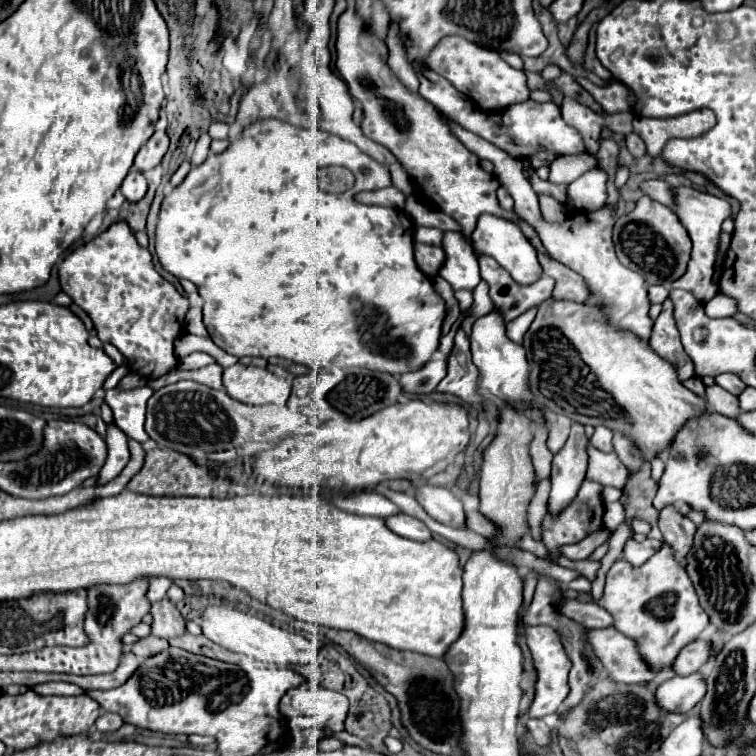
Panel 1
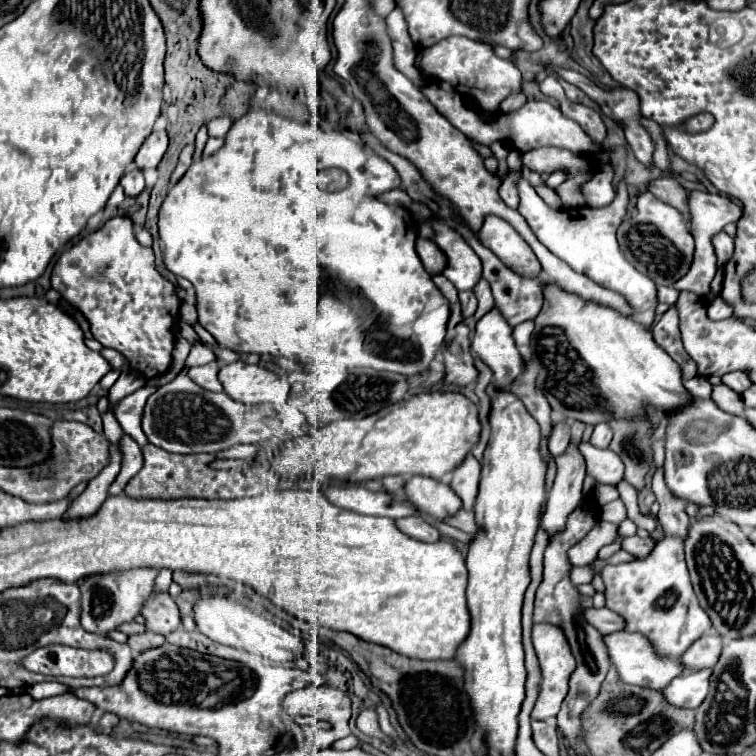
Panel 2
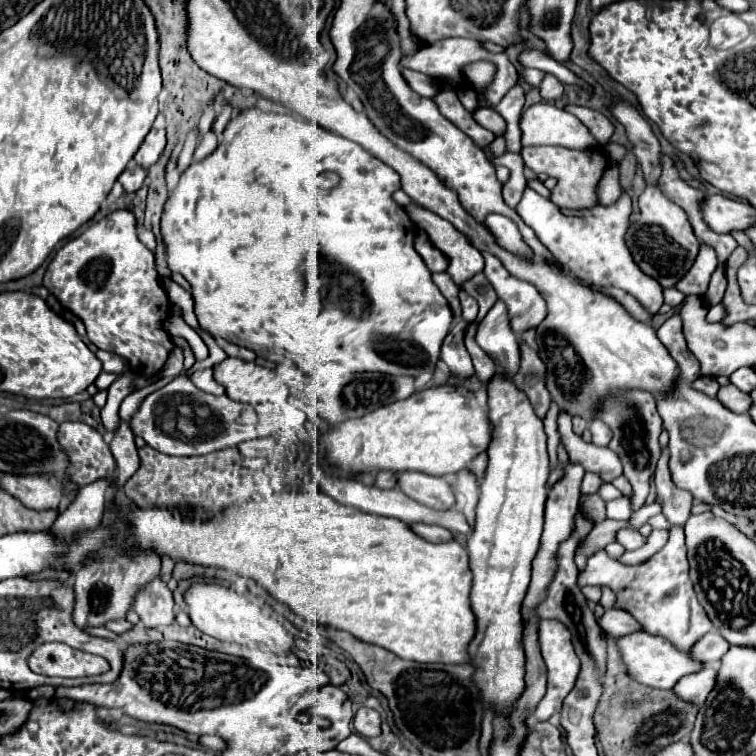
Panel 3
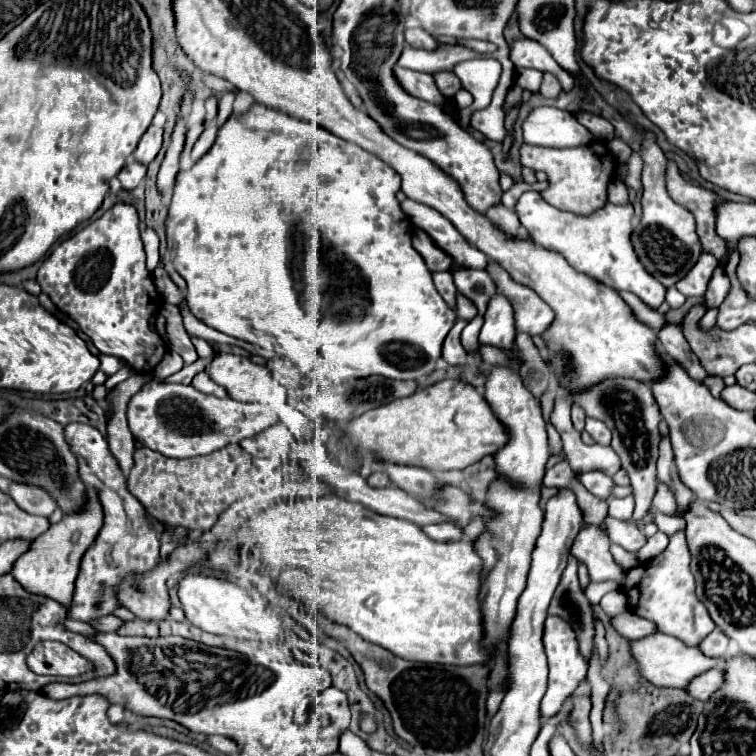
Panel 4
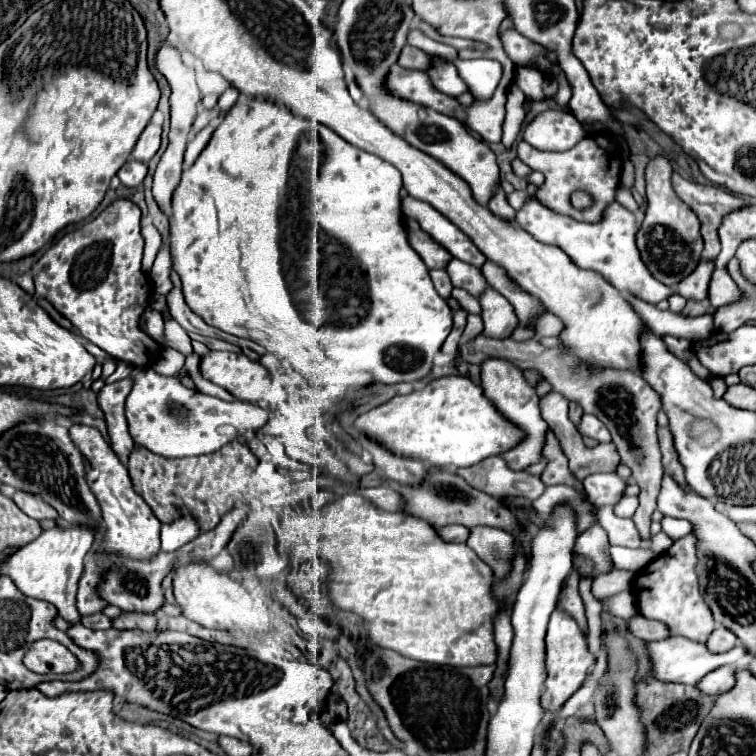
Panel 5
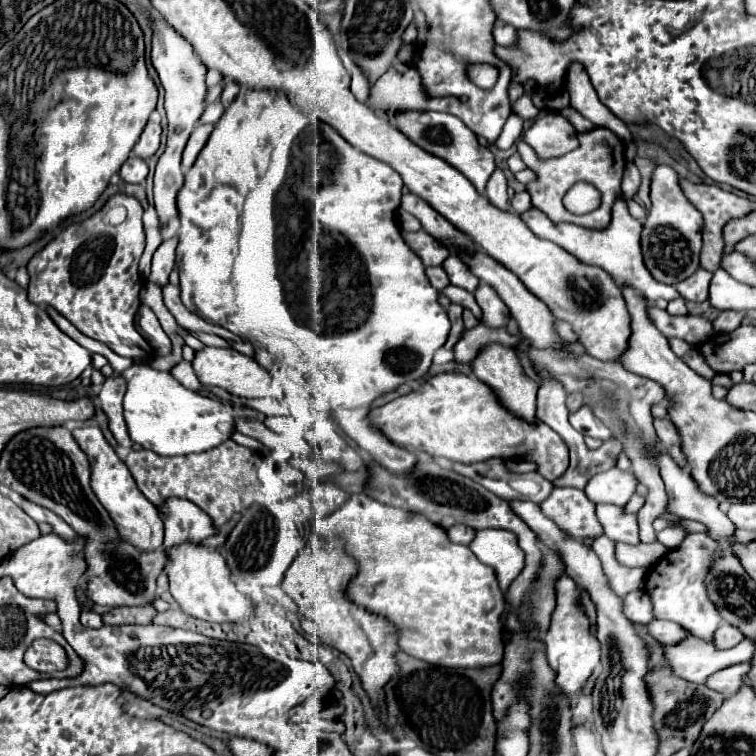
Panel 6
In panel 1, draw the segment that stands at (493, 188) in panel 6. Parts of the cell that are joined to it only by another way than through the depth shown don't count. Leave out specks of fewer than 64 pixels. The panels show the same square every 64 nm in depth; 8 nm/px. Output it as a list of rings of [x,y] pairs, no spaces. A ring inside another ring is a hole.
[[[482,214],[478,218],[476,230],[470,236],[472,246],[474,246],[474,254],[488,254],[492,256],[504,270],[508,270],[510,278],[520,284],[520,286],[528,286],[532,282],[536,282],[542,276],[542,266],[538,262],[538,256],[534,254],[534,248],[530,246],[530,242],[526,240],[526,236],[522,234],[520,226],[514,222],[508,222],[504,218],[492,216],[492,214]]]

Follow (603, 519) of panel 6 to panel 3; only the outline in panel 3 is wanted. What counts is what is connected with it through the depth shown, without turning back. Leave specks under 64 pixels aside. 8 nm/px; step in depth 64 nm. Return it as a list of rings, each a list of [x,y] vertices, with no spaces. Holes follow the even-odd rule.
[[[624,528],[624,530],[620,530],[616,534],[616,542],[620,542],[626,550],[638,550],[638,548],[642,548],[646,544],[646,538],[640,532]]]

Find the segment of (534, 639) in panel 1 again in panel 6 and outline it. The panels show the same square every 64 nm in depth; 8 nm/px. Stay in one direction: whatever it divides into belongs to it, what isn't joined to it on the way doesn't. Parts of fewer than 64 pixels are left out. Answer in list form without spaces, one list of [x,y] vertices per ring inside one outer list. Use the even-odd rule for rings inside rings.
[[[566,574],[562,578],[558,578],[556,582],[556,608],[552,612],[552,622],[548,628],[548,634],[544,638],[546,642],[546,658],[548,664],[552,666],[556,678],[556,688],[564,694],[564,696],[572,696],[574,692],[578,692],[586,678],[592,674],[592,670],[598,666],[600,662],[600,644],[596,638],[590,636],[590,622],[584,614],[584,608],[578,604],[578,586],[572,582],[572,578],[568,578]]]

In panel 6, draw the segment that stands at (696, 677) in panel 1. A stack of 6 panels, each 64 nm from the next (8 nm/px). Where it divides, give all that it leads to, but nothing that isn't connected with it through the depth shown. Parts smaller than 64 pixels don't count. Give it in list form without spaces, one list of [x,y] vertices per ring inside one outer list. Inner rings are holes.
[[[748,662],[728,666],[728,668],[718,670],[716,674],[712,674],[712,676],[708,678],[706,686],[708,686],[710,690],[716,690],[718,694],[730,696],[730,694],[734,694],[734,692],[742,686],[748,670],[750,670],[750,664],[748,664]]]

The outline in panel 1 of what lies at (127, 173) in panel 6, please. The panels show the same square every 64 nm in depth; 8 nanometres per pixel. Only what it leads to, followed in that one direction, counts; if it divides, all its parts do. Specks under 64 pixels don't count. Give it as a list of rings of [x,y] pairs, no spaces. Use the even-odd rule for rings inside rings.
[[[132,168],[132,170],[128,172],[128,176],[124,178],[120,190],[122,190],[122,194],[124,194],[124,198],[126,198],[128,202],[138,202],[138,200],[144,198],[144,194],[146,194],[146,190],[148,190],[148,184],[146,184],[146,178],[144,178],[138,170]]]

